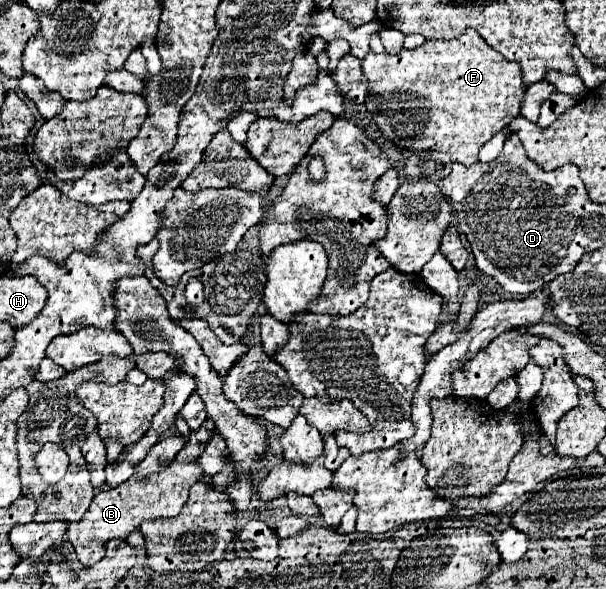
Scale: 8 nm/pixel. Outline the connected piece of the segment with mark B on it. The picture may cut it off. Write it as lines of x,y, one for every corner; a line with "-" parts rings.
213,419
205,421
207,427
201,427
199,431
193,431
193,439
185,445
177,459
165,467
161,473
151,475
147,481
139,481
137,477
131,477
129,481
121,483
115,489
107,489
95,495
91,501
91,507
87,509
85,517
77,523
67,523
67,537
71,545
75,547
77,559
85,565
91,567
97,561
105,557
105,543
109,539
125,539
127,533
135,531
143,521
147,519
161,519
161,517
175,517
181,513
181,507
187,503
189,489
193,487
195,481
201,481
203,471
199,467
199,455
203,453
203,447
207,445
207,439
215,433
215,423

